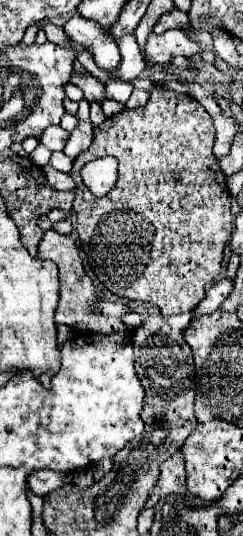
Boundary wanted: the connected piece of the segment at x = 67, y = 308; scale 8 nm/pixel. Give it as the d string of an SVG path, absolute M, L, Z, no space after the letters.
M48 229L38 245L38 257L40 259L50 259L58 265L58 277L60 277L60 301L58 301L58 309L56 309L56 315L54 315L54 321L60 325L76 325L76 327L82 327L90 333L104 333L104 335L110 335L110 333L126 333L126 325L120 321L120 319L106 319L106 317L100 317L100 315L90 315L90 307L92 303L98 299L98 293L92 285L92 279L84 273L84 265L82 265L82 259L80 259L80 253L78 253L78 247L74 245L74 241L66 235L60 235L56 233L54 229Z

